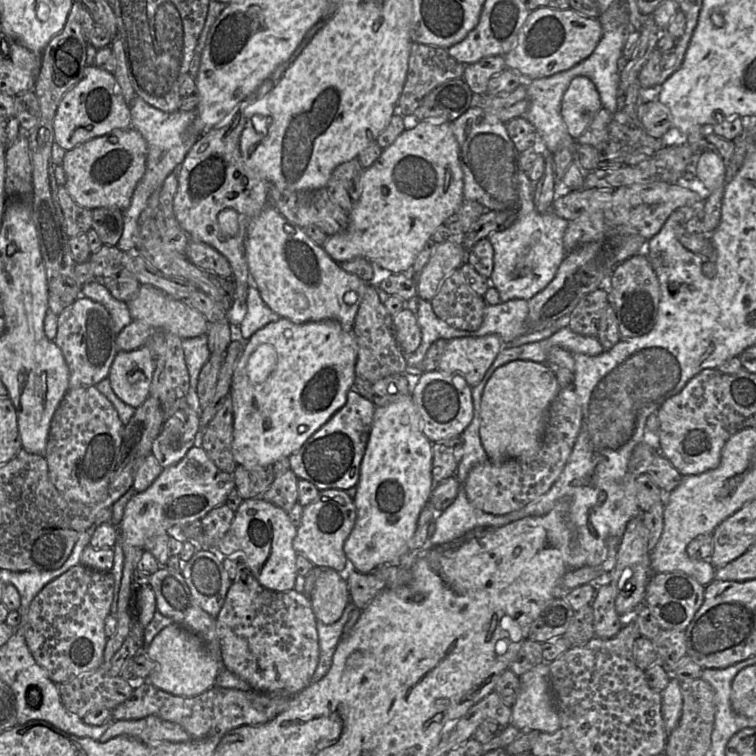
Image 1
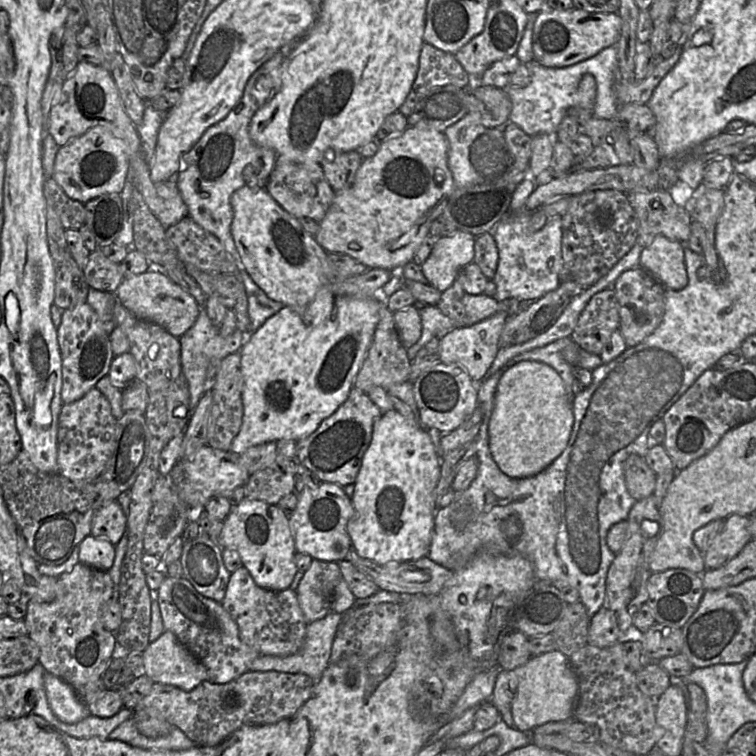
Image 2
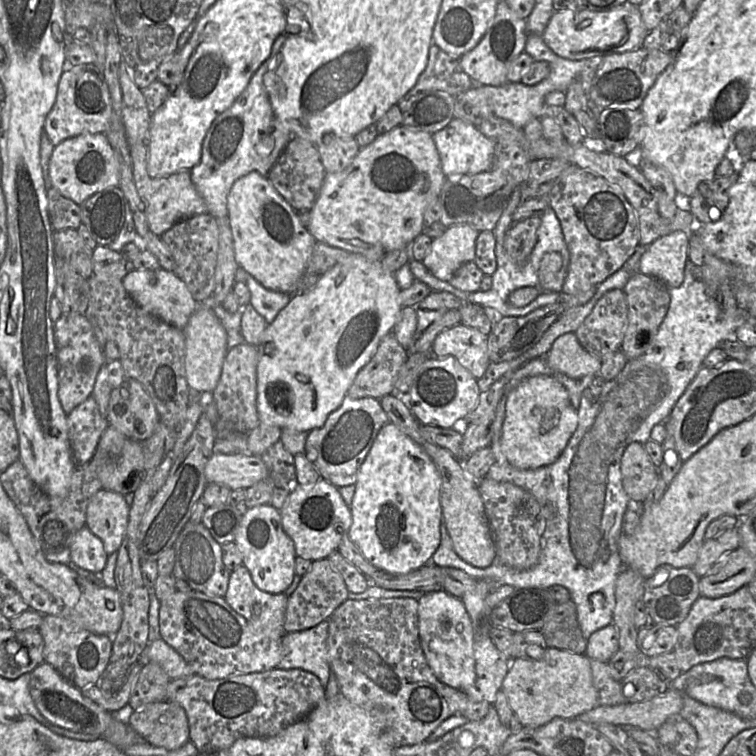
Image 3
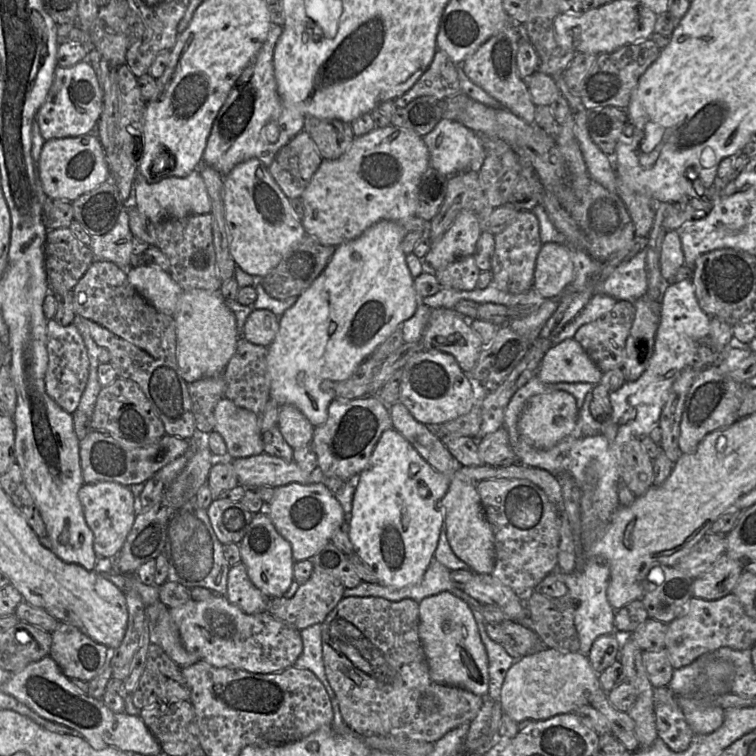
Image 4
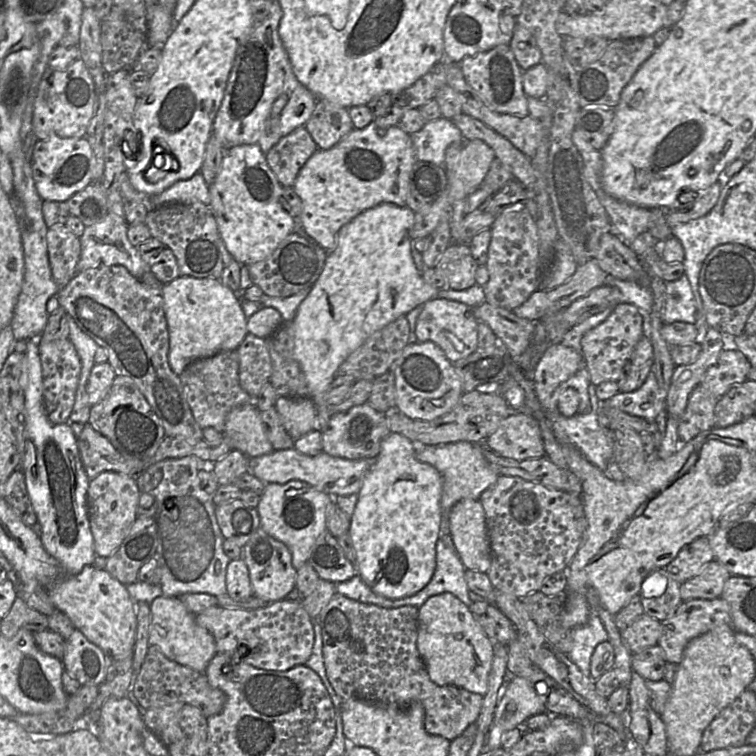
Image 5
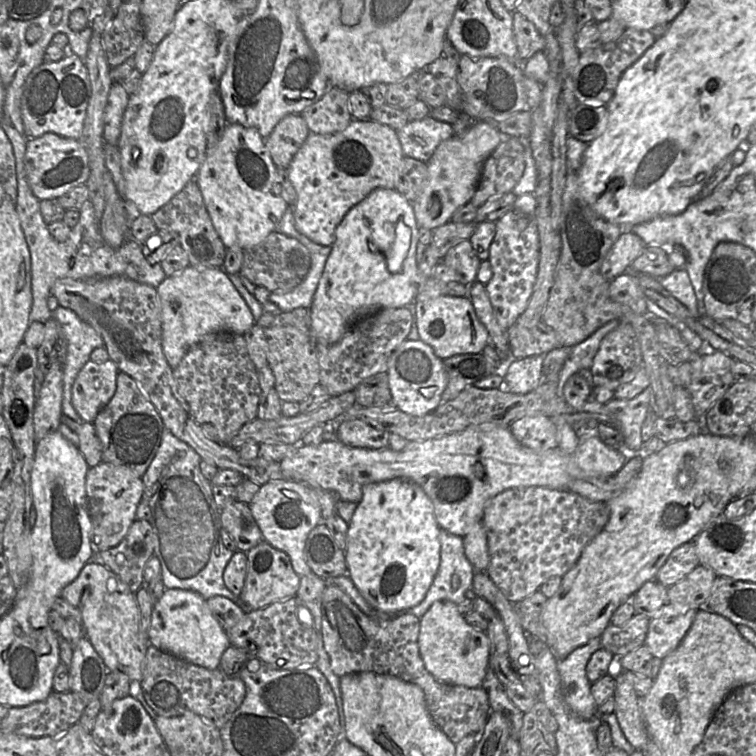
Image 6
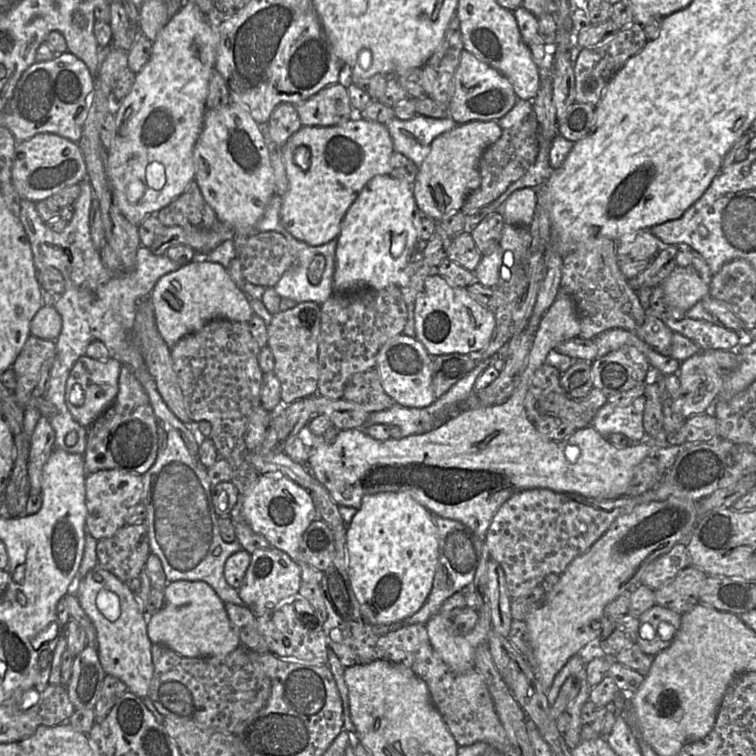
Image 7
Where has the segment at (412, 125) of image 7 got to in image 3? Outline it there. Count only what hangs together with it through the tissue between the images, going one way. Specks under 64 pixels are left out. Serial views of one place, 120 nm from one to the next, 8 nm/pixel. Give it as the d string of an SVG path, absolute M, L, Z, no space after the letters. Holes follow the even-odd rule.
M454 118L446 127L432 136L446 179L463 175L475 175L492 169L496 141L486 137L472 123Z

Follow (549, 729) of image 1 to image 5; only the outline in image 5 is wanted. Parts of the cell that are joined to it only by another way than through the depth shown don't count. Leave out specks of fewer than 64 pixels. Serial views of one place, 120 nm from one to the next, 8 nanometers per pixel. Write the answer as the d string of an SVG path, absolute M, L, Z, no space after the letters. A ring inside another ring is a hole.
M511 677L497 703L485 750L500 748L503 735L521 727L531 716L546 712L546 707L531 683L523 677Z

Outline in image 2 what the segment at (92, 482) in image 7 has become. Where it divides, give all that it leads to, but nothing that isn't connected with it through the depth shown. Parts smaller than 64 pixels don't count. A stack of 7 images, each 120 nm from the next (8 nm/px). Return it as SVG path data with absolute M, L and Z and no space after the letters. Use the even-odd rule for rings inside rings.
M113 500L93 515L91 522L91 535L95 538L108 540L117 545L127 527L127 515L117 500Z

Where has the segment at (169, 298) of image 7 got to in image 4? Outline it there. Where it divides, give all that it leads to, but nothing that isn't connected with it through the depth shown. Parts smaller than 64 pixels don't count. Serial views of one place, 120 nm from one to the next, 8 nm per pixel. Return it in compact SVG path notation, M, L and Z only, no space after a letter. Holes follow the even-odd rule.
M220 290L183 291L173 318L176 324L177 362L184 380L189 384L221 375L234 354L239 335L235 315Z

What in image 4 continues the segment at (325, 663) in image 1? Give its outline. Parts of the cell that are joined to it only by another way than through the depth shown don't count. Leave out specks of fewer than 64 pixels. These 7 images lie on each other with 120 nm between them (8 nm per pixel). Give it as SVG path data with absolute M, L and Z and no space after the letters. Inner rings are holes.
M314 624L300 631L303 650L294 663L294 667L308 669L322 682L330 700L334 700L335 694L326 677L322 657L322 625Z

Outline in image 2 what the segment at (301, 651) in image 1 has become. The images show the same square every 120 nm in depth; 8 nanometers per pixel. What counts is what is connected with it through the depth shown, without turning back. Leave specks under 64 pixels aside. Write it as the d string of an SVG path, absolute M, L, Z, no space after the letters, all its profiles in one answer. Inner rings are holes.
M242 566L231 574L221 604L237 624L241 641L260 655L289 656L302 647L308 623L295 591L289 588L282 591L263 589L256 585L248 570Z

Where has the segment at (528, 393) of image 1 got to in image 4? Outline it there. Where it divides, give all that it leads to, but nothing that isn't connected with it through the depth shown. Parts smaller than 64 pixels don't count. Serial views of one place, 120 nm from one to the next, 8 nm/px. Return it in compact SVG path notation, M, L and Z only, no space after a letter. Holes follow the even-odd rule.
M555 390L531 397L524 407L518 421L518 431L523 440L537 449L550 449L569 435L578 419L575 397L563 390Z

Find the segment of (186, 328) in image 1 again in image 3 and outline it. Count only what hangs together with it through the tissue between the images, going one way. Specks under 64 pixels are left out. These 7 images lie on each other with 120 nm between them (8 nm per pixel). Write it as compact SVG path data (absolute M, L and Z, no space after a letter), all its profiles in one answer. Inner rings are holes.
M133 269L122 279L123 286L134 301L147 313L164 322L183 330L191 315L199 307L187 285L174 272L163 269L137 270Z

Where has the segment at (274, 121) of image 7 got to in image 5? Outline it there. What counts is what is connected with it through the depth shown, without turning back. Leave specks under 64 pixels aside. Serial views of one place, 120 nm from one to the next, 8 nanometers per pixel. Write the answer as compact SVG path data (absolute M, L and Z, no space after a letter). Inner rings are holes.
M302 126L282 137L267 153L266 160L283 187L293 187L306 162L318 150L316 143Z

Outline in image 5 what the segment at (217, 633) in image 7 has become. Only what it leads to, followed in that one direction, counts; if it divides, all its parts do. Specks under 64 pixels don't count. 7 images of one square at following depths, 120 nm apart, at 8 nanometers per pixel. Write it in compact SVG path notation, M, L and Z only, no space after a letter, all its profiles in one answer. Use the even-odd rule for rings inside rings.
M164 595L152 601L150 610L149 644L159 648L168 659L204 673L216 654L215 640L207 629L196 623L195 614L187 609L179 597Z

